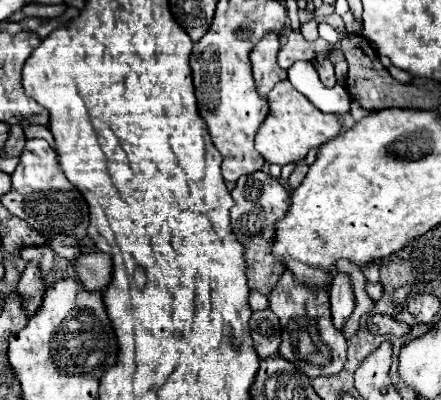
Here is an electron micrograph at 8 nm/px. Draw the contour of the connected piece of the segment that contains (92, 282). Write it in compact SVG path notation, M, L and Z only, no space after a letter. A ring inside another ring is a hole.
M104 252L82 254L74 262L74 270L76 270L76 276L84 284L86 290L104 290L110 284L112 258Z

